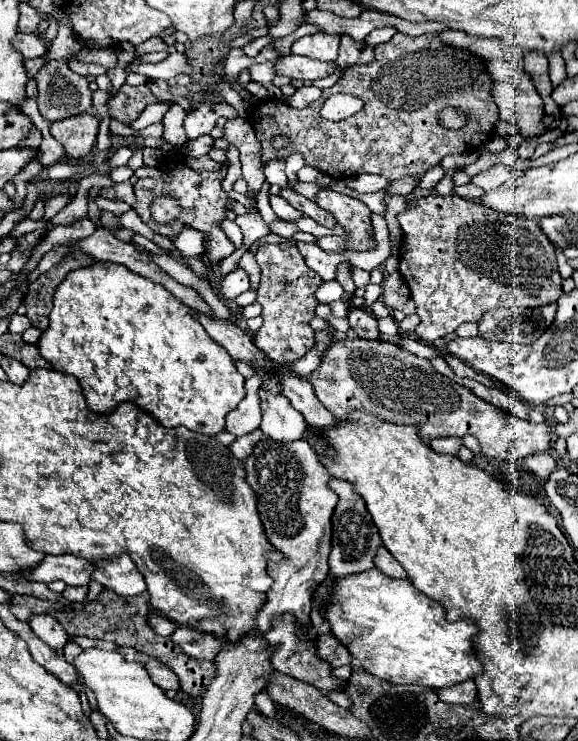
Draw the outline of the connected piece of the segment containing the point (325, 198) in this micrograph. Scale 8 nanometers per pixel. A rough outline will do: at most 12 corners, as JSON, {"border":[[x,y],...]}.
{"border":[[321,189],[317,205],[331,211],[355,251],[375,249],[365,203]]}

